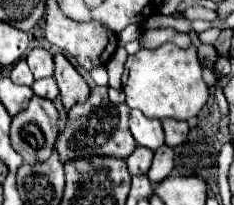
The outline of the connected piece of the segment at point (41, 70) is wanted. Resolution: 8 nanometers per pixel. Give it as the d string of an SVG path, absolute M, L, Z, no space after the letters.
M35 47L27 53L27 63L35 75L35 79L53 75L53 55L47 49Z

